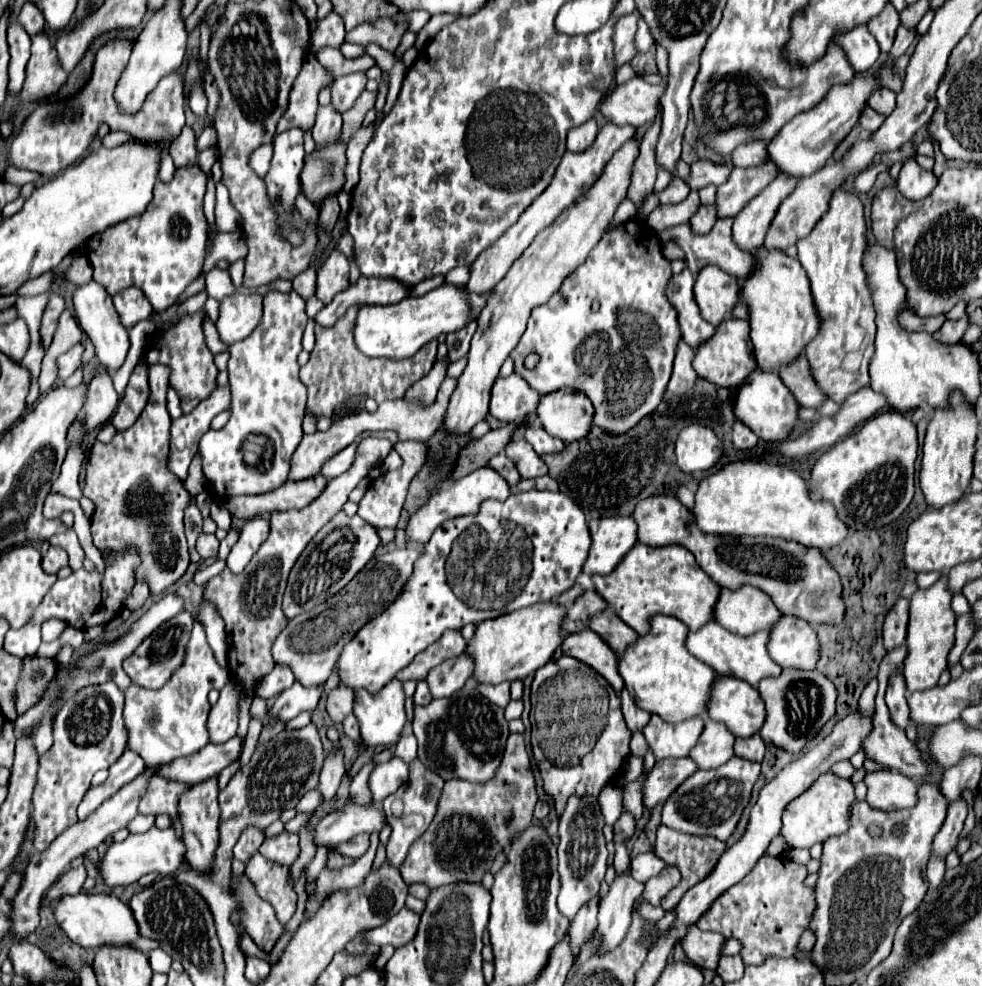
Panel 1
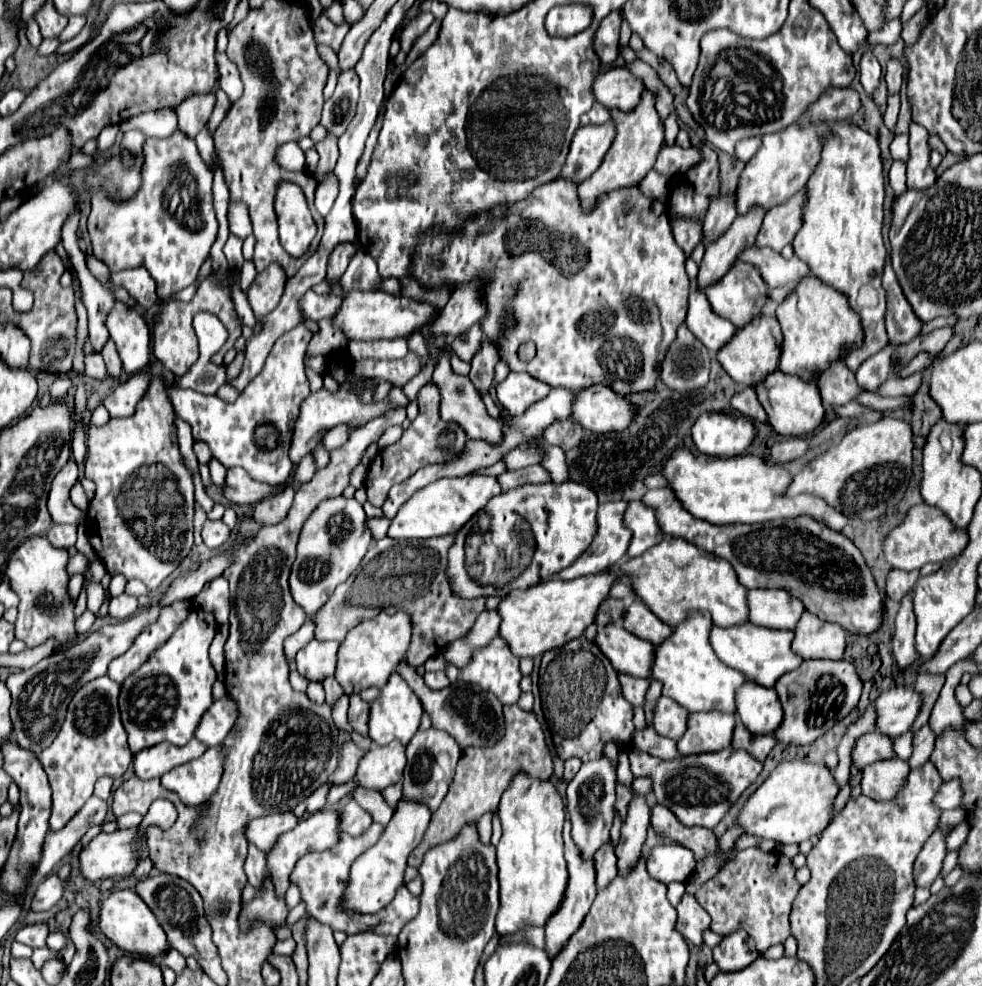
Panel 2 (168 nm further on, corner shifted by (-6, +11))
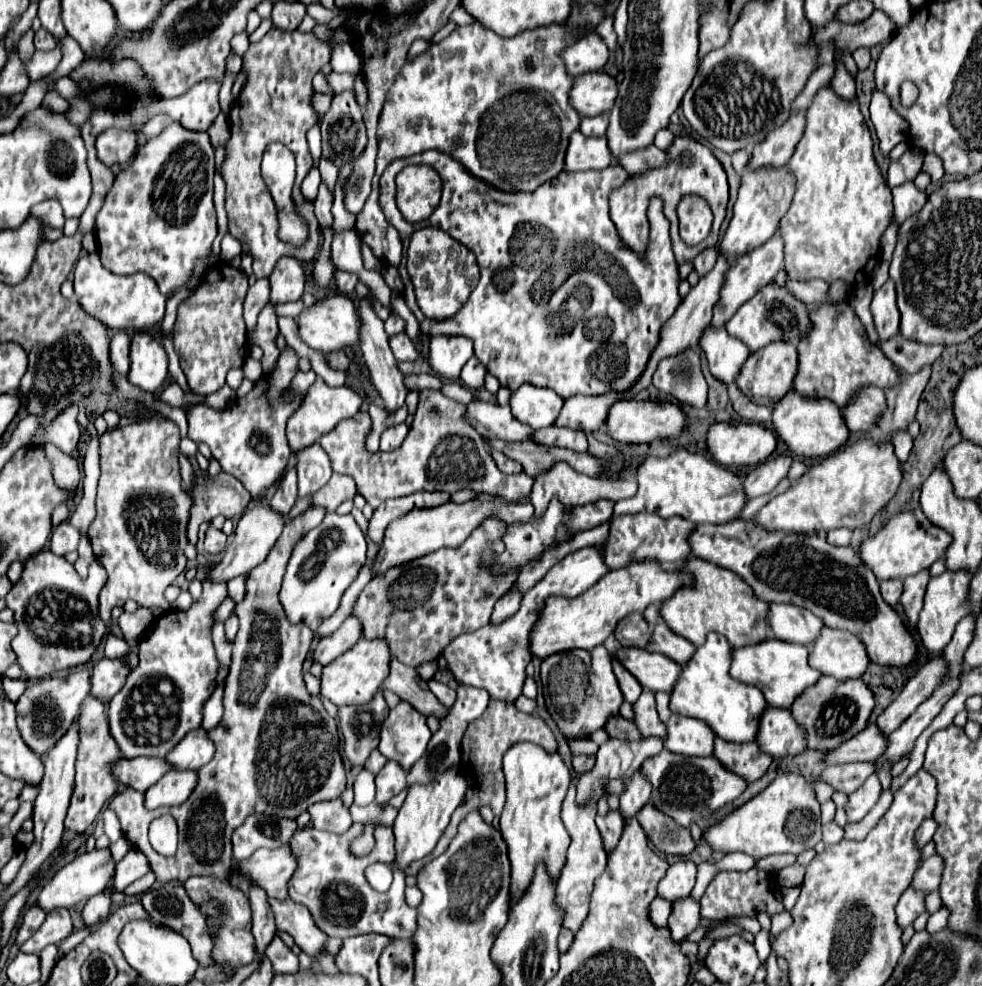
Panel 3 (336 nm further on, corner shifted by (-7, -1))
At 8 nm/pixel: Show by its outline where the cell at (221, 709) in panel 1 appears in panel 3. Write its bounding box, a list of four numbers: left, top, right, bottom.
[167,729,215,769]

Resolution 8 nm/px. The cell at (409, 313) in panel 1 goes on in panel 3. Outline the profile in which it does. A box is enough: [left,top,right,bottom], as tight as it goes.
[299,295,361,351]

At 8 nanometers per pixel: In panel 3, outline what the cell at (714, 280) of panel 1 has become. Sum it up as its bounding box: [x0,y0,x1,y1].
[725,285,811,351]

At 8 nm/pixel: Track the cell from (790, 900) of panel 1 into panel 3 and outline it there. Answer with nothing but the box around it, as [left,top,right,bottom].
[701,867,785,921]

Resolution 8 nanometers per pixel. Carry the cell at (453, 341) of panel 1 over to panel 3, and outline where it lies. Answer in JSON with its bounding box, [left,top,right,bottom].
[461,357,487,389]

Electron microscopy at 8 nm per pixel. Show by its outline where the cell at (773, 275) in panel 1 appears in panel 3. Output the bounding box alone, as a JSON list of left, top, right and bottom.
[793,301,897,407]

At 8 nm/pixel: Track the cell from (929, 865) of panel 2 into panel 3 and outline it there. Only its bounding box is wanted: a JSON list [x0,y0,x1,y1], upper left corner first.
[897,887,925,927]

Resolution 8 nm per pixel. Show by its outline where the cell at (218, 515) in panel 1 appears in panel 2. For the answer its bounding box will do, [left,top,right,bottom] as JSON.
[210,459,226,487]

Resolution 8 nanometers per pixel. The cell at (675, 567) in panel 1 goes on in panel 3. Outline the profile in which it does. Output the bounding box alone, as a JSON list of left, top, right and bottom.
[659,557,769,647]

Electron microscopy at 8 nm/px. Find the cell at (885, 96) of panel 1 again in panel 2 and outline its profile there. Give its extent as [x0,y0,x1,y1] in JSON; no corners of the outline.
[860,49,882,97]

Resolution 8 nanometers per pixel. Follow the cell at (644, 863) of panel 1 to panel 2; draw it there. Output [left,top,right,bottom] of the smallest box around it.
[648,843,694,883]

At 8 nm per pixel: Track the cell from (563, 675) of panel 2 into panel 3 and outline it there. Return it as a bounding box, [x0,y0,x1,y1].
[541,645,623,739]

